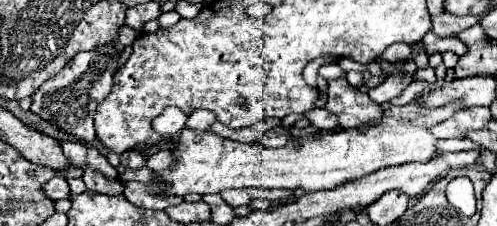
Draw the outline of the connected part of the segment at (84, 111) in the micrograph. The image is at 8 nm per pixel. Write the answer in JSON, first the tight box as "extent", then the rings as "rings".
{"extent":[30,27,136,143],"rings":[[[122,27],[118,33],[118,39],[114,45],[110,47],[98,47],[94,51],[88,53],[78,53],[74,55],[68,65],[56,73],[52,79],[48,79],[34,95],[34,103],[30,107],[32,113],[40,115],[42,119],[50,121],[52,125],[56,125],[58,129],[76,135],[80,139],[84,139],[86,143],[92,143],[96,139],[96,131],[94,131],[94,113],[96,107],[108,97],[110,89],[112,89],[112,77],[118,65],[118,53],[116,53],[116,45],[124,45],[130,47],[132,41],[136,39],[136,33],[130,27]]]}

